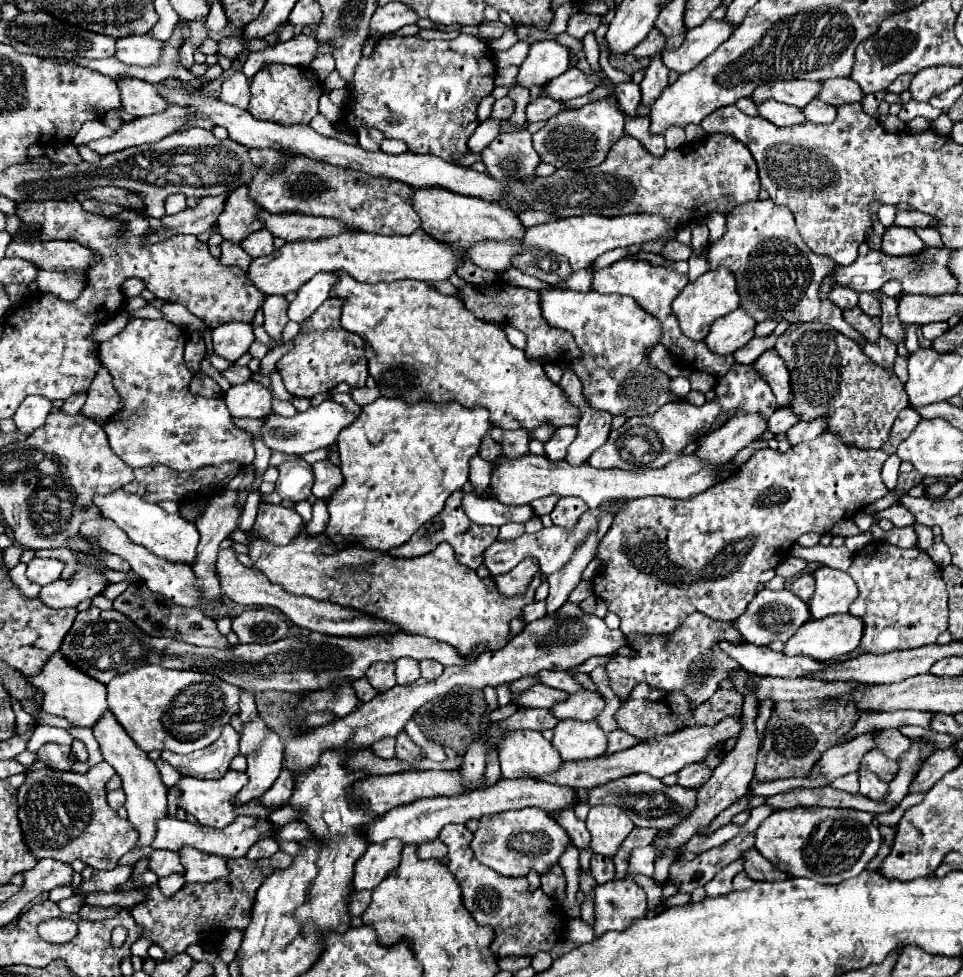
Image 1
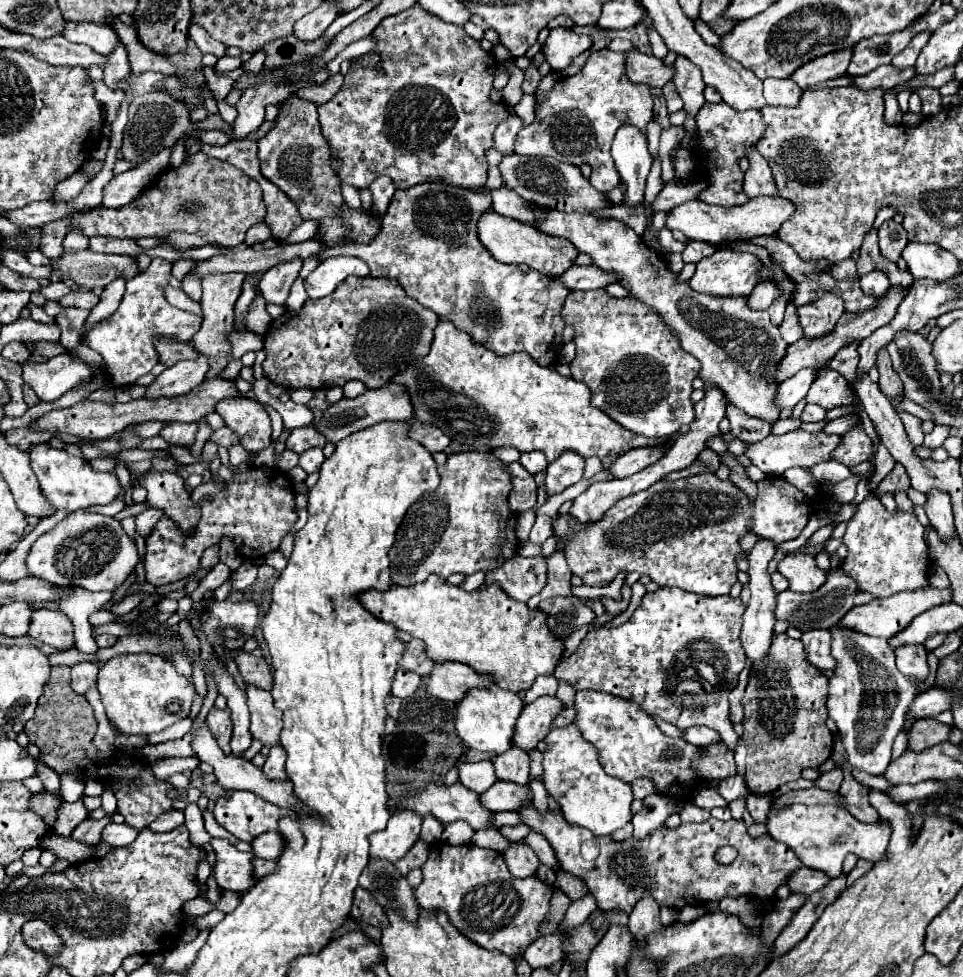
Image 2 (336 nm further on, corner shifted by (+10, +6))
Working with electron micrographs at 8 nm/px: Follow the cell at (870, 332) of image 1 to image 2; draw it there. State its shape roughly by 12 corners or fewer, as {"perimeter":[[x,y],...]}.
{"perimeter":[[886,348],[878,352],[880,390],[888,398],[904,398],[900,378]]}

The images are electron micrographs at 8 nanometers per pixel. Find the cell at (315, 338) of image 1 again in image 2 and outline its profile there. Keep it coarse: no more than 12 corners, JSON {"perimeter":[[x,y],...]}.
{"perimeter":[[352,276],[286,310],[262,368],[286,390],[382,388],[438,314]]}

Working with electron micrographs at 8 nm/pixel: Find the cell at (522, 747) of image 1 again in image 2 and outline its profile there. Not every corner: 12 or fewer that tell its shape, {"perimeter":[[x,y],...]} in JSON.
{"perimeter":[[496,684],[458,702],[456,730],[468,748],[506,752],[524,708]]}

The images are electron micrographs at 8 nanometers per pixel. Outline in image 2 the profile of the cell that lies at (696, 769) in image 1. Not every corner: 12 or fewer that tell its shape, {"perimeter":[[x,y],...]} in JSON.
{"perimeter":[[648,778],[634,780],[632,792],[636,800],[646,798],[654,792],[652,782]]}

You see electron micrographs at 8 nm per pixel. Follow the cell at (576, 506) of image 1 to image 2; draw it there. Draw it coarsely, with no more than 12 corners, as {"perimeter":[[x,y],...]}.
{"perimeter":[[554,552],[548,562],[548,582],[528,606],[542,600],[572,596],[572,572],[564,554]]}

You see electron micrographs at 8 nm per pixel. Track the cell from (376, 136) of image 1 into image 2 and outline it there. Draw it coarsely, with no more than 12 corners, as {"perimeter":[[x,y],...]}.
{"perimeter":[[388,176],[372,182],[374,210],[384,216],[396,192]]}

